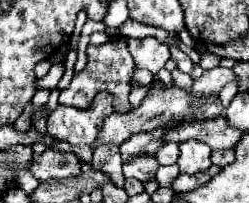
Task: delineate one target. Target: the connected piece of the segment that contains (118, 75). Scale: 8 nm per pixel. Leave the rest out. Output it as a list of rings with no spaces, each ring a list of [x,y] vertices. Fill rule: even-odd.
[[[117,38],[117,40],[109,40],[101,46],[91,46],[87,48],[87,66],[73,76],[71,84],[61,90],[59,94],[59,104],[63,106],[73,106],[73,108],[89,108],[95,94],[97,92],[109,92],[119,104],[127,104],[127,96],[131,90],[131,78],[133,78],[133,68],[135,62],[127,50],[127,40],[125,38]]]

